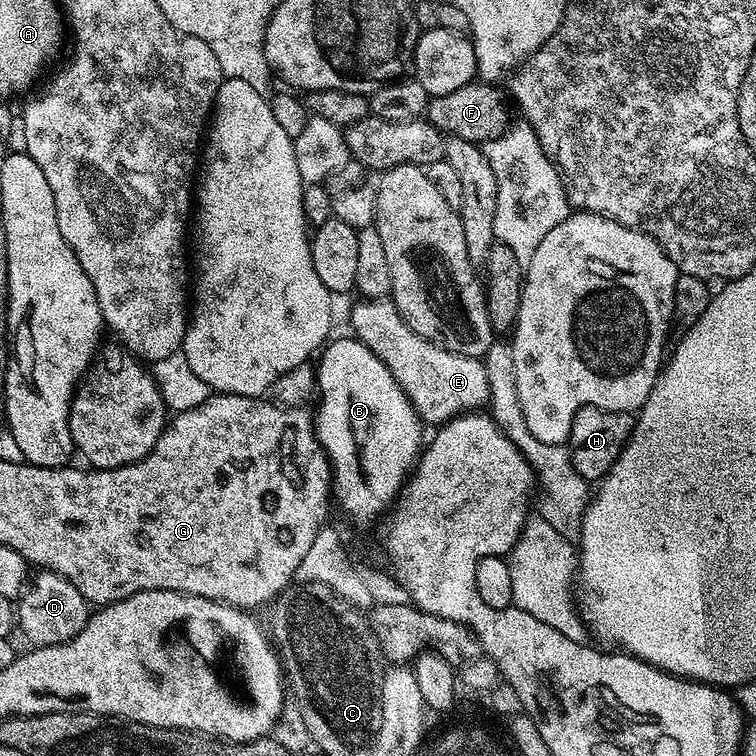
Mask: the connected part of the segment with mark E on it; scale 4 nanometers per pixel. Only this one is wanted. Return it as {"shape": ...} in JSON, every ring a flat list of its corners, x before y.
{"shape":[[391,298,357,301,352,308,351,335,386,362,425,425,447,424,456,416,483,409,489,403,490,384,483,359,451,352,422,338,422,334,414,334]]}

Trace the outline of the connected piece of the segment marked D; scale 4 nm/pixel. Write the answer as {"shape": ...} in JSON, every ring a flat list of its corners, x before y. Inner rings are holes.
{"shape":[[37,571,18,600,18,628,19,631,20,628,24,631,25,638,29,640,27,643,32,646,54,646,74,638,86,626,89,615,90,605,78,590,78,586,74,586,74,582,62,578,62,574,57,572]]}

